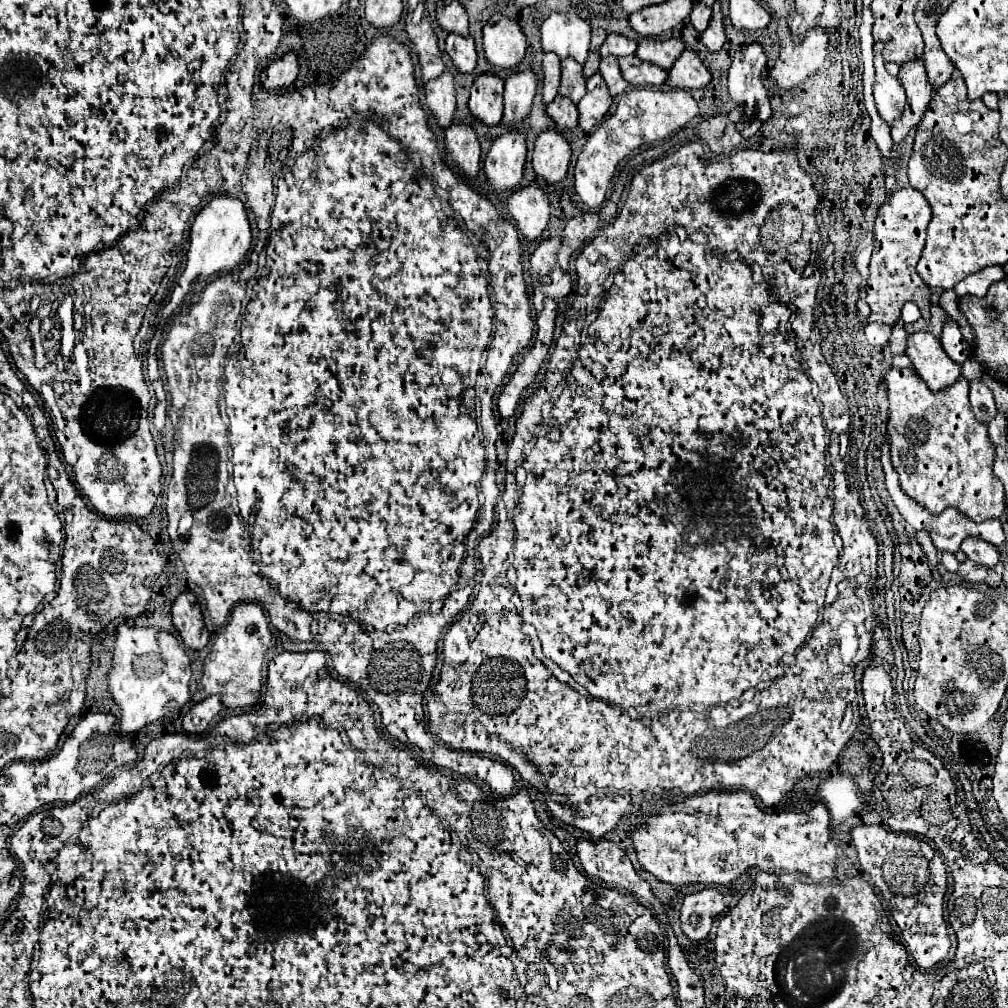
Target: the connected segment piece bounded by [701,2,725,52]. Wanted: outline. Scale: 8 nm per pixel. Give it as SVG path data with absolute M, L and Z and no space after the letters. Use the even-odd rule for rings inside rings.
M715 2L715 6L713 6L713 18L711 18L707 30L701 32L701 40L703 40L703 44L709 52L717 52L725 42L723 14L721 14L721 8L719 8L719 2Z

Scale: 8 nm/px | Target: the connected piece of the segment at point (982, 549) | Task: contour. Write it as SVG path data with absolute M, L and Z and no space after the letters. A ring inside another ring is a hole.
M967 536L961 544L961 550L967 554L969 560L973 560L979 566L989 566L993 568L999 562L999 548L991 542Z

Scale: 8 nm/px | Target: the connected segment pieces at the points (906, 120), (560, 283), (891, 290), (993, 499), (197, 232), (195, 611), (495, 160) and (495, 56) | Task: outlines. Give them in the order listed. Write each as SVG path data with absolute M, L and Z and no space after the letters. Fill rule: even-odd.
M921 60L903 62L897 78L901 80L903 88L907 92L907 104L905 104L901 120L891 124L891 136L893 136L895 144L901 144L905 140L905 136L909 134L909 130L921 122L923 112L929 104L929 98L933 96L933 88L927 82Z
M547 238L543 240L531 256L531 282L533 282L533 306L539 314L543 310L543 302L555 300L561 302L571 292L571 278L569 274L561 272L557 264L561 240Z
M905 186L891 194L887 202L881 206L879 216L875 220L875 248L869 264L869 280L867 280L867 302L871 306L869 322L883 322L887 326L895 326L901 320L901 306L905 302L915 302L925 320L929 320L929 298L931 290L917 274L915 266L921 258L921 250L925 246L925 230L931 220L931 208L927 200L911 186Z
M891 368L885 374L889 392L889 422L887 434L891 444L891 462L899 474L901 490L931 514L941 514L945 508L957 508L973 522L999 518L1005 510L1003 484L993 476L993 446L987 438L987 426L977 422L969 404L969 382L959 378L957 384L943 392L931 392L927 384L911 368Z
M215 196L195 218L193 226L191 226L191 234L189 234L189 252L187 252L187 266L185 272L181 274L177 286L171 292L169 302L163 306L163 322L159 325L155 338L151 342L151 348L148 350L147 360L150 362L158 361L156 352L160 345L162 333L165 324L169 322L171 314L175 312L175 308L183 302L185 294L191 292L191 288L195 286L195 282L199 280L207 280L213 278L217 274L225 274L225 272L233 272L239 268L241 260L245 258L247 250L251 246L251 226L245 214L245 204L239 198L233 196Z
M181 594L171 606L171 620L177 628L179 638L191 650L201 650L209 642L209 632L203 622L203 614L199 602L193 594Z
M505 132L493 142L485 158L483 170L487 182L493 186L495 192L519 188L519 182L523 178L525 158L527 158L527 146L523 134Z
M493 16L483 26L483 50L489 64L511 70L525 56L525 36L517 22L505 16Z

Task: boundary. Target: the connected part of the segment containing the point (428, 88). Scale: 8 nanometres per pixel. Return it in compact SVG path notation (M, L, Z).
M445 70L437 80L425 84L425 104L441 130L453 124L455 114L455 82L451 70Z

